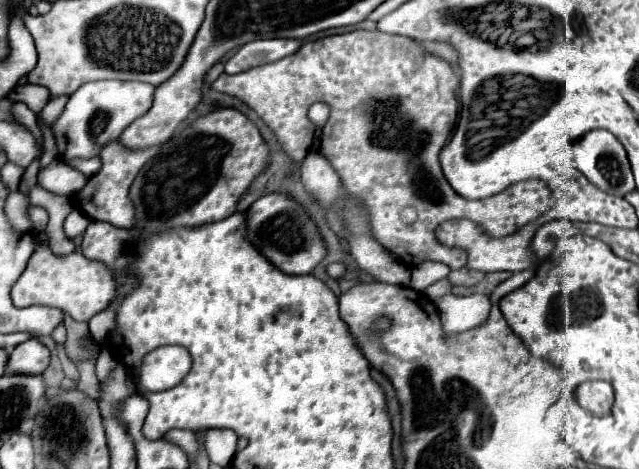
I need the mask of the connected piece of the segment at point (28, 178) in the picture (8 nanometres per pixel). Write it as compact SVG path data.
M40 159L34 160L32 164L25 170L18 190L20 193L28 197L29 189L37 183L37 174L40 168Z

